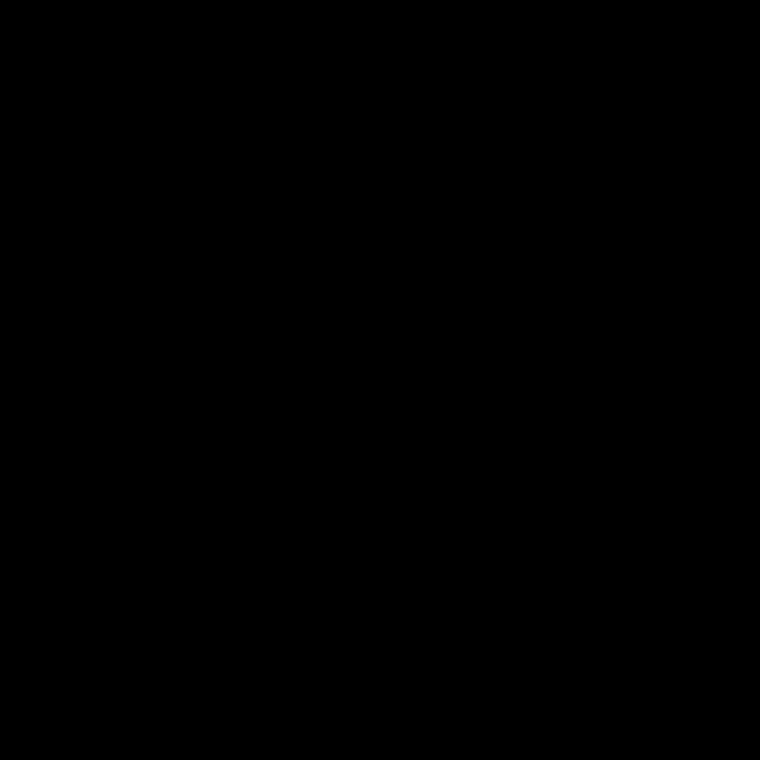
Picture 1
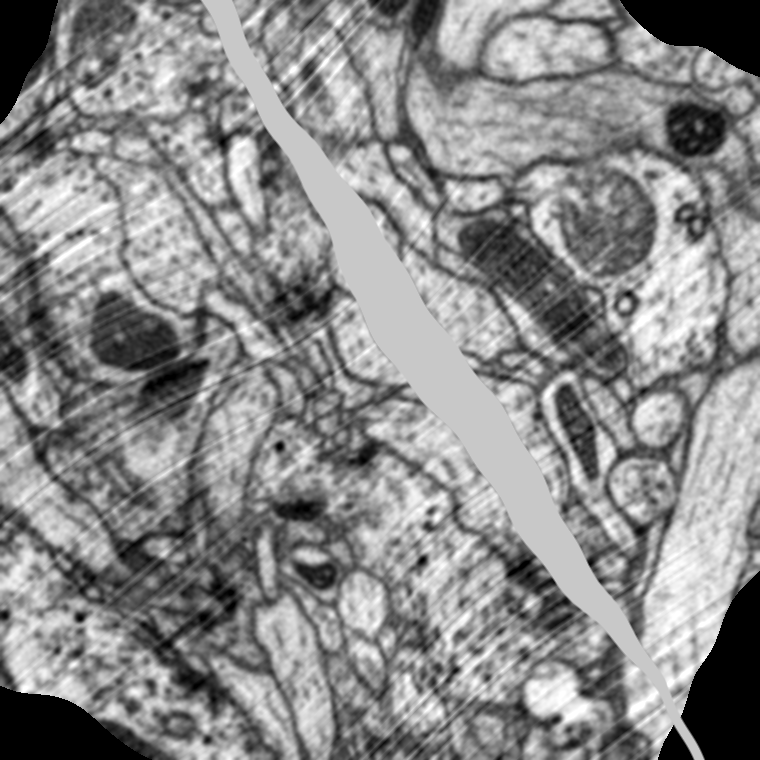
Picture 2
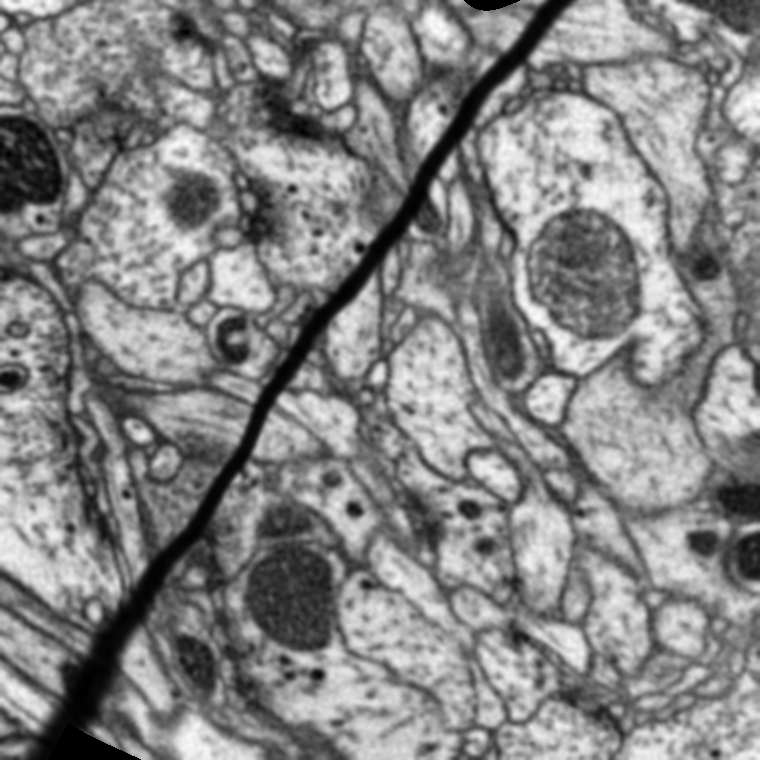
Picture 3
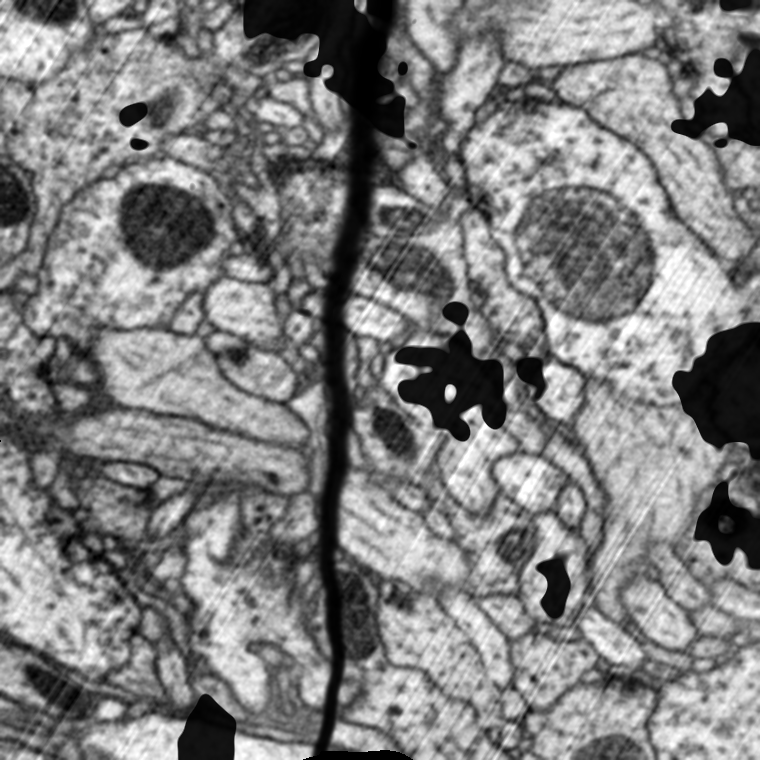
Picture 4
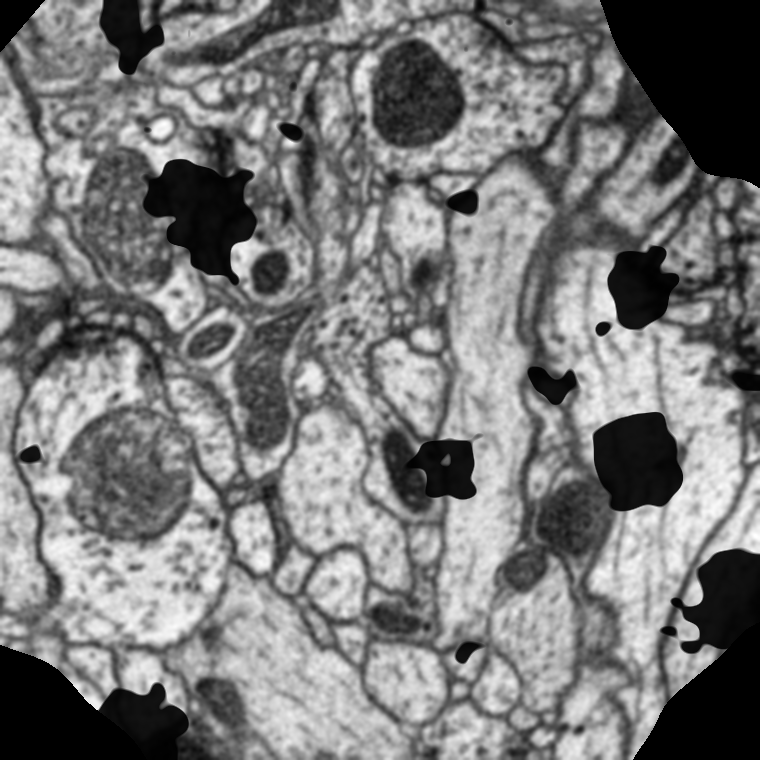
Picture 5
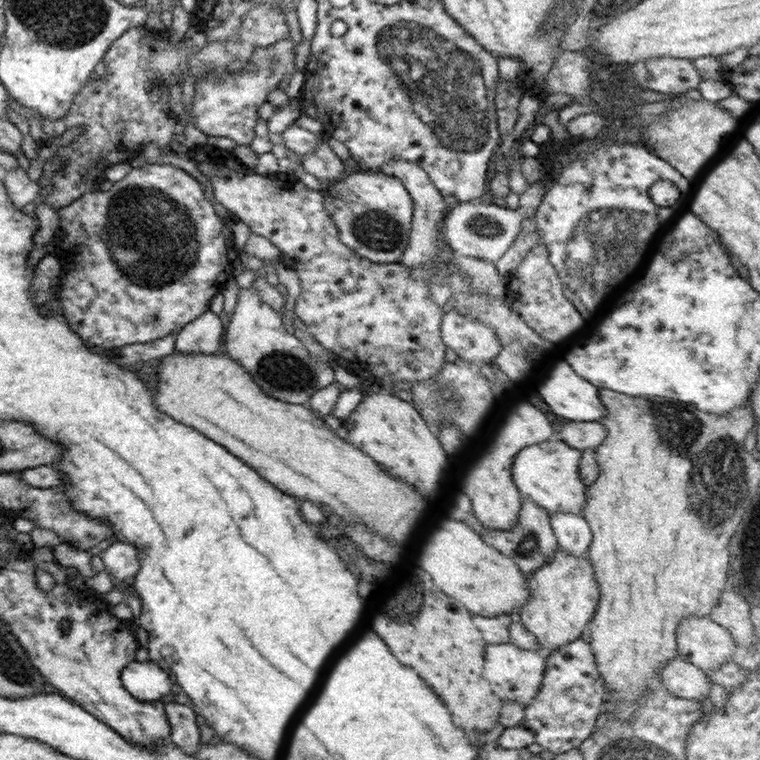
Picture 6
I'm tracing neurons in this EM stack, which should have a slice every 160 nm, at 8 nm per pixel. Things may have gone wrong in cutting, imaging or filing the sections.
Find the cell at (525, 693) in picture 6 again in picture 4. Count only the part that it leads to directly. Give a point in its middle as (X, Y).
(490, 642)

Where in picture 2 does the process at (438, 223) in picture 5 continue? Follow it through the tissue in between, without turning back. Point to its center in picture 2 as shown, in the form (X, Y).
(363, 603)

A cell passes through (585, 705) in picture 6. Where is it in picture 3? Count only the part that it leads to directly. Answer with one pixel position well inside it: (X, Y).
(520, 672)

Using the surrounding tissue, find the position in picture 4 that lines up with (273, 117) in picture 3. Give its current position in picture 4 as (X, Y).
(247, 146)

